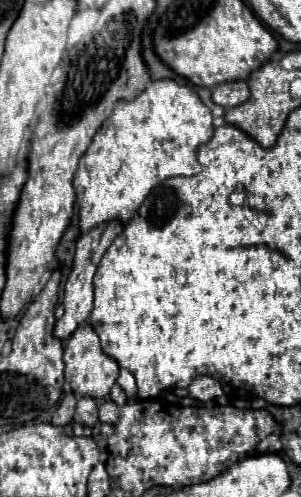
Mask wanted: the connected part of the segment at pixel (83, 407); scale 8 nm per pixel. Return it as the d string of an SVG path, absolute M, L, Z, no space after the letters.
M78 397L76 399L76 409L74 409L74 421L86 427L92 427L98 417L96 417L96 403L90 397Z

